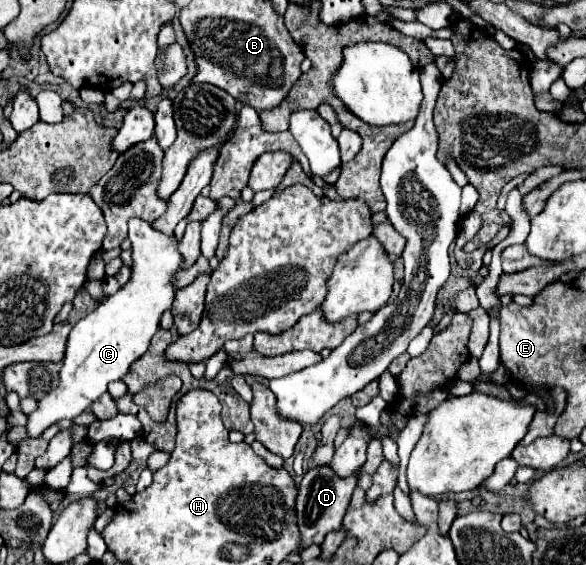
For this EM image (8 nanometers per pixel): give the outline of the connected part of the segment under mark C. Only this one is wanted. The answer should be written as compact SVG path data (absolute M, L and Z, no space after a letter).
M141 218L129 220L129 240L133 244L131 280L105 302L101 302L91 314L81 318L67 340L67 352L61 368L59 388L51 390L37 402L37 410L27 414L27 436L39 438L51 424L59 420L73 420L87 410L103 392L107 384L121 380L129 366L147 352L149 342L159 328L161 314L171 308L175 288L171 284L173 272L181 266L181 254L177 250L177 238L167 238L155 232L149 222Z

